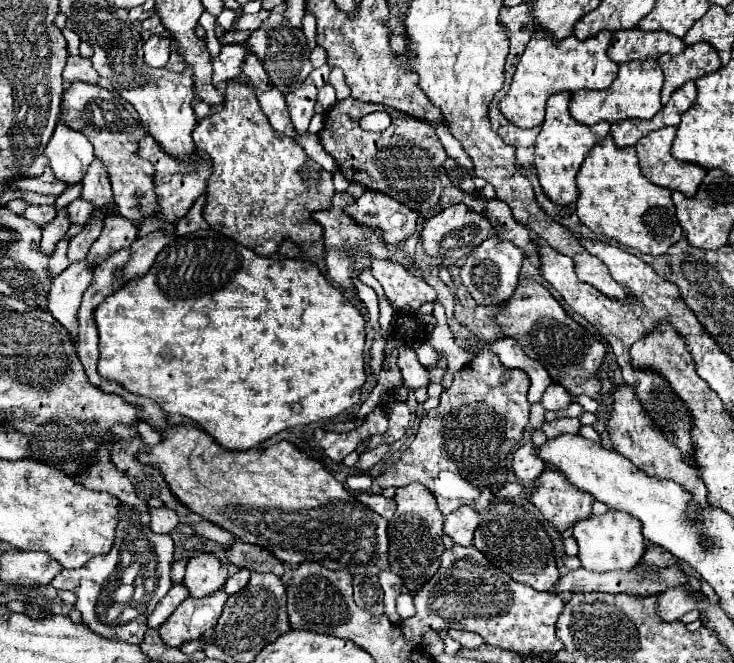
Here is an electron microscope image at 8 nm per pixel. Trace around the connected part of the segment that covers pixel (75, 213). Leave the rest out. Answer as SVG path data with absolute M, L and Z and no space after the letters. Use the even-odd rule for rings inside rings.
M76 198L70 206L68 206L68 214L70 214L70 220L72 222L78 222L78 224L84 224L86 222L86 216L94 210L94 206L84 200L84 198Z

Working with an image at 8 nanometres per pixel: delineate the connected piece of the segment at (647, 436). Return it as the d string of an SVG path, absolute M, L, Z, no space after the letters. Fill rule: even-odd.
M622 386L620 390L616 390L612 418L608 422L608 432L614 442L614 450L618 450L628 460L632 460L640 470L656 478L668 478L668 480L680 482L680 486L684 486L686 490L694 494L694 502L698 506L706 504L706 486L702 478L698 476L696 468L692 468L688 462L682 460L682 452L678 450L678 446L670 444L662 432L652 428L652 420L644 414L640 402L636 402L634 390L630 386Z

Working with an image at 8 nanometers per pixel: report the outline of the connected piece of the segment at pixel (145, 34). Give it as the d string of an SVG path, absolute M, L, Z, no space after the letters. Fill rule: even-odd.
M152 14L150 18L146 18L146 20L142 20L142 30L140 30L140 36L142 36L142 40L146 42L152 34L162 34L162 36L168 36L168 32L164 32L164 28L162 28L162 24L160 24L160 18L156 18L156 14Z

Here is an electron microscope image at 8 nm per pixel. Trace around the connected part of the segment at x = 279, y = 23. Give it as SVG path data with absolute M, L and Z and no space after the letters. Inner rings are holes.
M280 4L276 6L270 16L262 22L260 30L256 30L256 34L252 34L252 38L248 38L246 46L250 46L250 52L256 54L260 58L260 62L264 62L264 68L268 70L268 76L272 78L274 88L278 88L282 94L298 88L304 78L312 72L312 64L310 64L310 48L306 44L306 36L300 28L292 28L286 20L286 16L282 16L286 12L288 4Z

